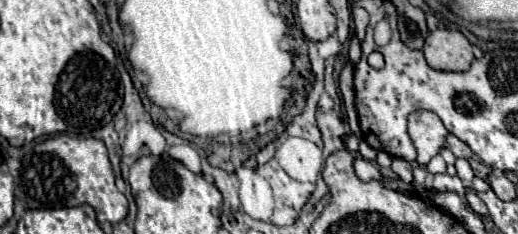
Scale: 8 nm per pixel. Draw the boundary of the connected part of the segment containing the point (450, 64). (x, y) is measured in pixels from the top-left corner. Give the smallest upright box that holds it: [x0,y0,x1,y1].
[423,29,473,71]

